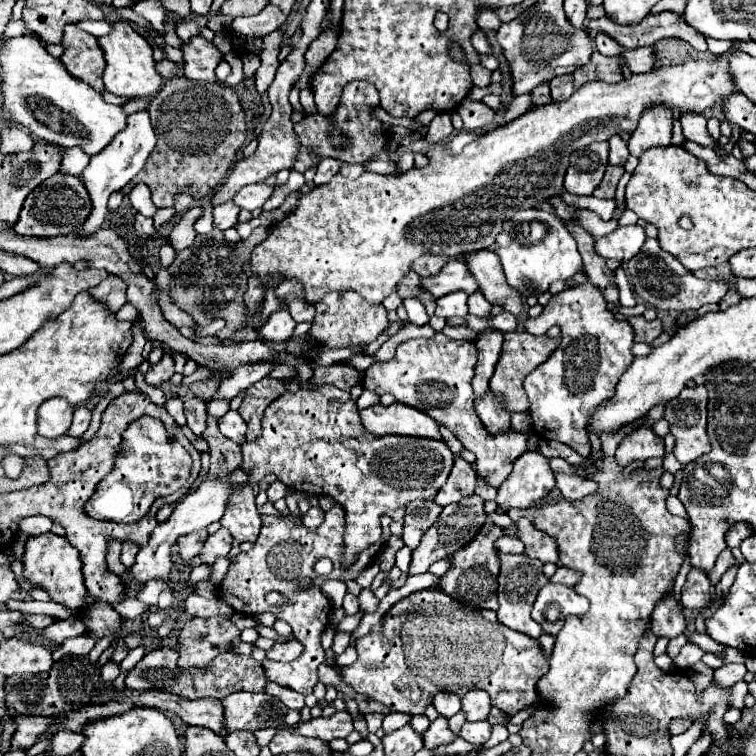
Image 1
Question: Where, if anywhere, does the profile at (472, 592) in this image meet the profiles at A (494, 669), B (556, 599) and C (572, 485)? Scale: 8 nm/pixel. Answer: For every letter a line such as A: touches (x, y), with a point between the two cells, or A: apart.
A: touches (462, 602)
B: apart
C: apart

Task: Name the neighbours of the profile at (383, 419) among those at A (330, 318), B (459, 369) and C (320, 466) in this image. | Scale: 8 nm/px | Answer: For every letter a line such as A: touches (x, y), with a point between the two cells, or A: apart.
A: apart
B: touches (419, 410)
C: touches (393, 433)

